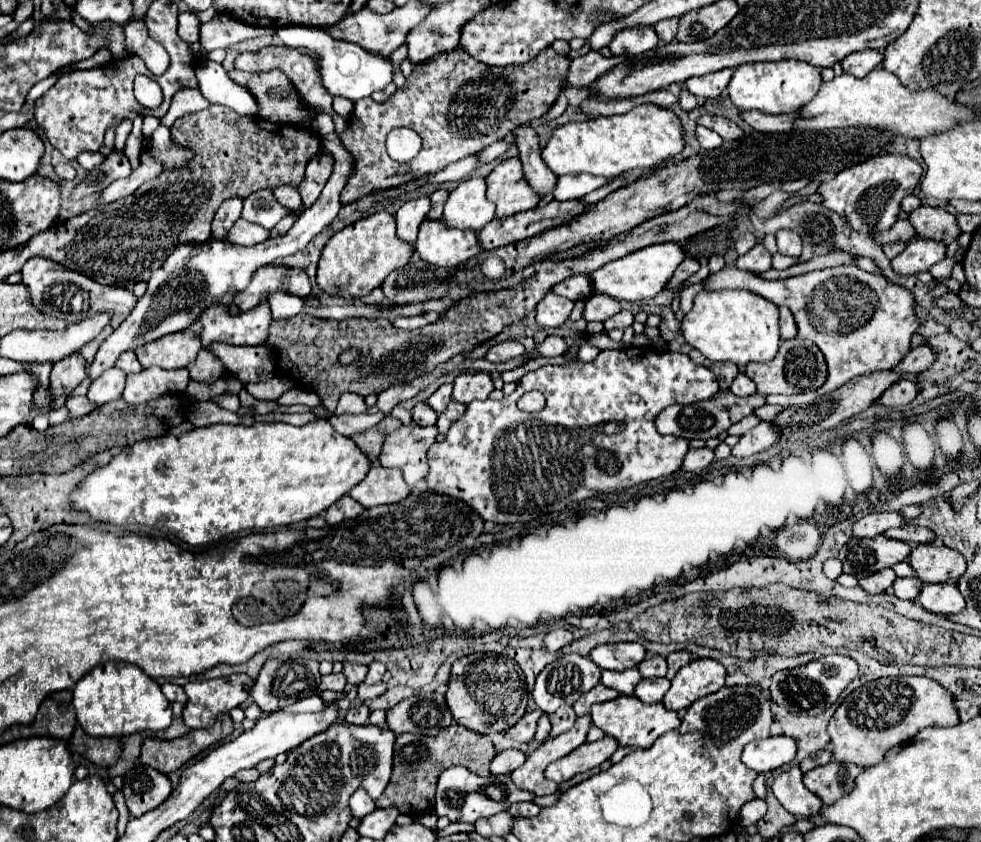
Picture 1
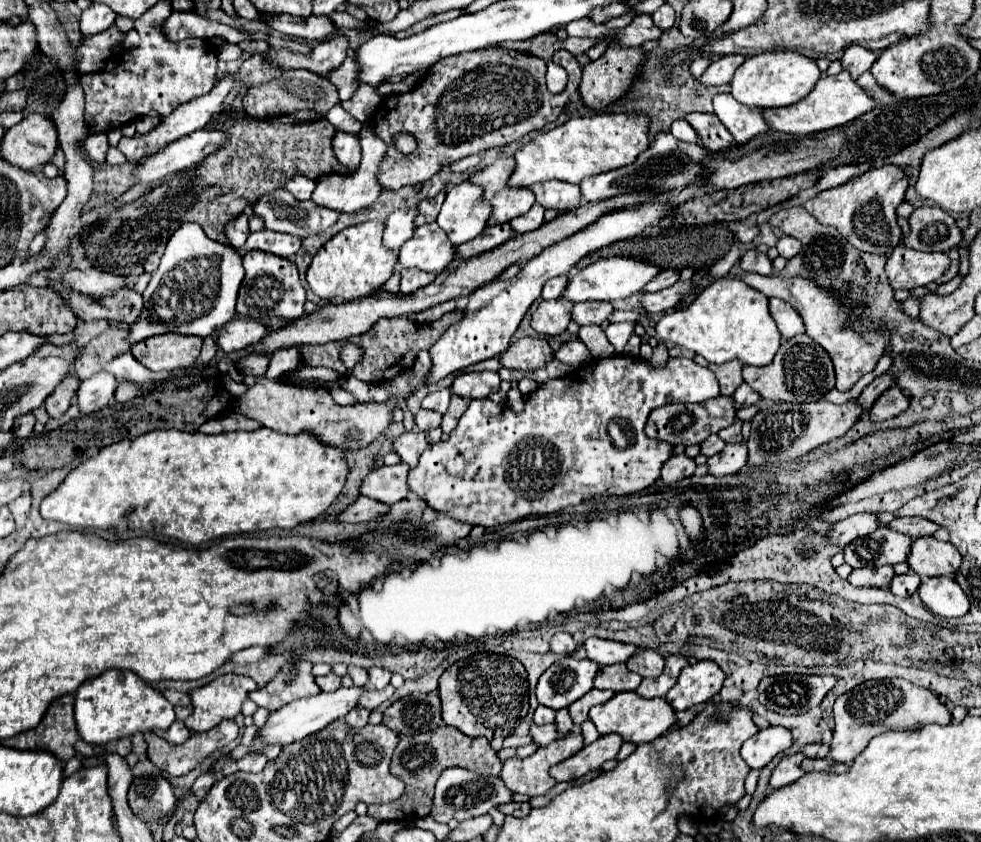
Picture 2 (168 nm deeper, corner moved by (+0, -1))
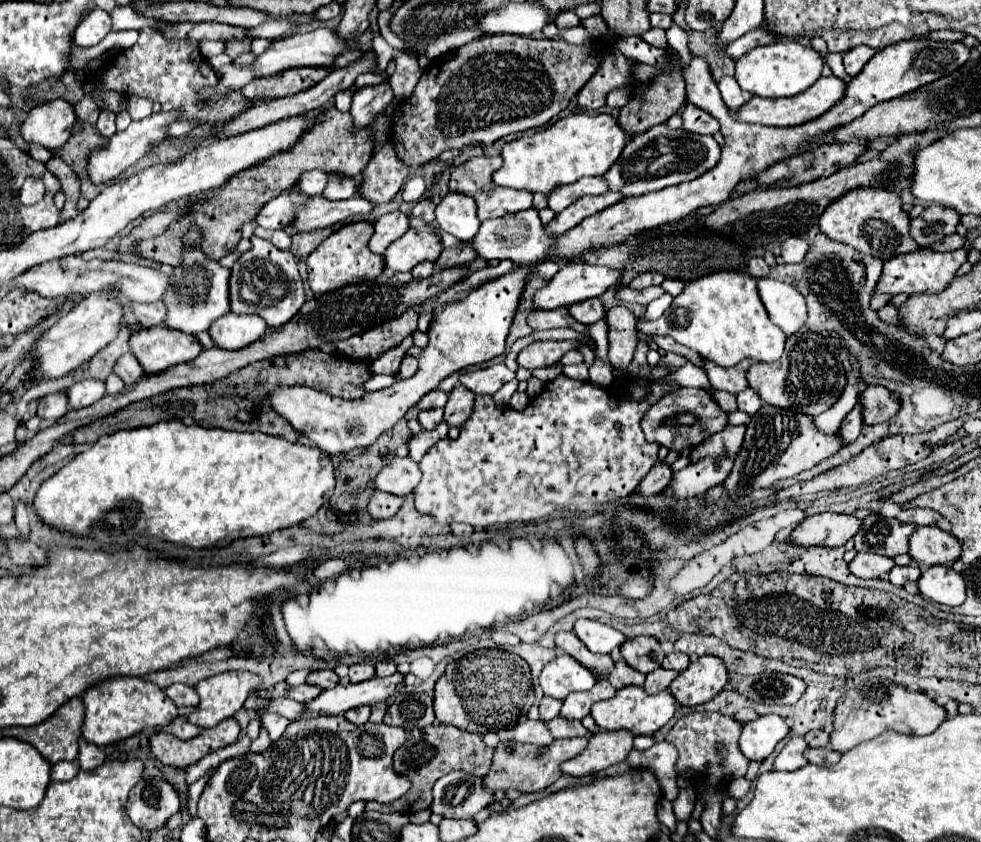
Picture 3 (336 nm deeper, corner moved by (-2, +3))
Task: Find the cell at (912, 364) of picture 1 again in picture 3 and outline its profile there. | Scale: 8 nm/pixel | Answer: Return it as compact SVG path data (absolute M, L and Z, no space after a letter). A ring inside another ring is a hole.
M856 404L856 406L854 406L854 410L852 410L852 412L848 412L848 416L844 418L844 422L842 422L840 430L838 430L838 436L840 436L842 444L846 446L846 444L850 444L850 442L854 442L854 440L858 438L860 430L862 430L862 420L860 420L860 404Z

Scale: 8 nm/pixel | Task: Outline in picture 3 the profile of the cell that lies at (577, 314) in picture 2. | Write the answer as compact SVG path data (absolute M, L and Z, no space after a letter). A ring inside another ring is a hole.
M598 298L576 302L576 304L568 306L568 312L572 314L574 320L578 320L582 324L594 324L594 322L598 322L598 320L602 320L606 316L604 306L602 306L602 302Z

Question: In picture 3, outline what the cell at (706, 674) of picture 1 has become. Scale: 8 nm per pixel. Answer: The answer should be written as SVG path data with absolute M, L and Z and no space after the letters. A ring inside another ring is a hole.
M700 656L678 674L670 692L682 706L698 706L712 700L728 682L728 670L718 656Z

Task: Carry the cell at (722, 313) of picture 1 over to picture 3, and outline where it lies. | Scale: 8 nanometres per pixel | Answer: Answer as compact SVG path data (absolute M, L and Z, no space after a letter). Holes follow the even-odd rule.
M714 272L688 282L658 320L638 318L636 328L648 338L670 336L718 366L736 366L744 358L774 362L782 356L786 342L784 332L772 324L764 310L756 290L756 280L740 272Z

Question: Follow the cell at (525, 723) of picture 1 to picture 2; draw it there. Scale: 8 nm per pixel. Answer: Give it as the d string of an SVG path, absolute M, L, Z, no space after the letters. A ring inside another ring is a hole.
M532 724L532 726L530 726L530 736L532 736L534 742L540 744L540 746L546 746L546 744L550 744L552 740L558 738L558 734L556 734L556 726L554 726L554 724L546 724L546 726Z

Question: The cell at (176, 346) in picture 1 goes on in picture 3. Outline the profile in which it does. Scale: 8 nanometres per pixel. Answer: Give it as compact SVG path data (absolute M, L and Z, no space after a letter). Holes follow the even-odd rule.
M168 326L138 330L130 338L130 348L146 374L190 362L202 352L202 346L194 334L172 330Z

